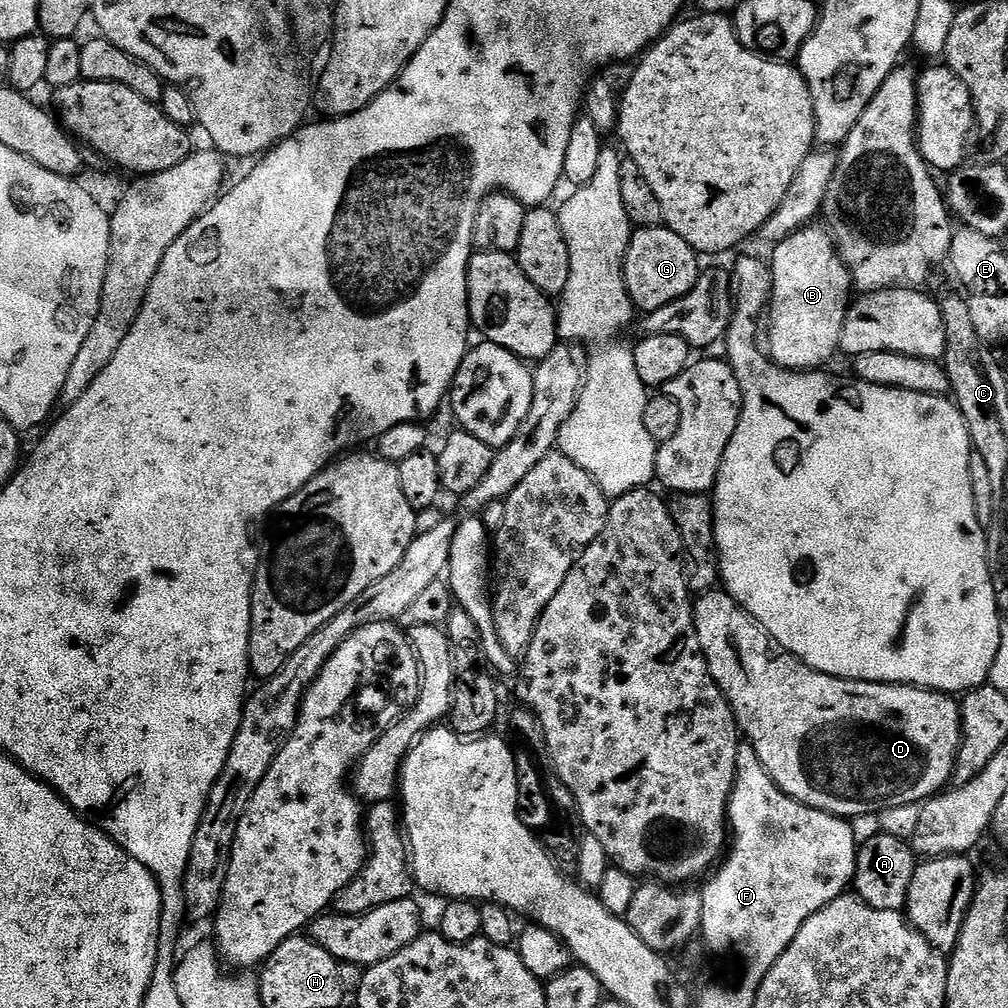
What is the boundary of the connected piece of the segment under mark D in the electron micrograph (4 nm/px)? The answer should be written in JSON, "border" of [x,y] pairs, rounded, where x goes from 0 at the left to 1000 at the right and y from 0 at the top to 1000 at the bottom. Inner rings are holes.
{"border":[[[717,585],[693,588],[689,592],[687,608],[694,638],[694,648],[702,659],[708,677],[714,682],[718,691],[722,693],[722,699],[726,702],[737,733],[745,738],[746,743],[752,748],[756,760],[762,766],[763,772],[781,790],[805,802],[811,802],[828,810],[844,812],[864,806],[872,808],[883,800],[913,798],[941,781],[944,765],[948,763],[948,750],[952,746],[952,700],[941,688],[924,687],[921,683],[908,683],[906,679],[868,679],[862,675],[836,675],[830,671],[820,671],[810,667],[794,656],[791,651],[771,645],[766,632],[751,619],[750,614],[739,603],[735,603],[734,598],[723,587]]]}

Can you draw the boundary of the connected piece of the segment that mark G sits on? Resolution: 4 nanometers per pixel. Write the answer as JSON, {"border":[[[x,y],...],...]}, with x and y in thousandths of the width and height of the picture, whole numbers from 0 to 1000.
{"border":[[[662,224],[631,226],[619,257],[619,279],[628,307],[635,309],[636,306],[636,311],[642,312],[678,296],[690,283],[695,272],[694,258],[685,240],[681,240],[681,236],[673,236],[673,232]]]}

